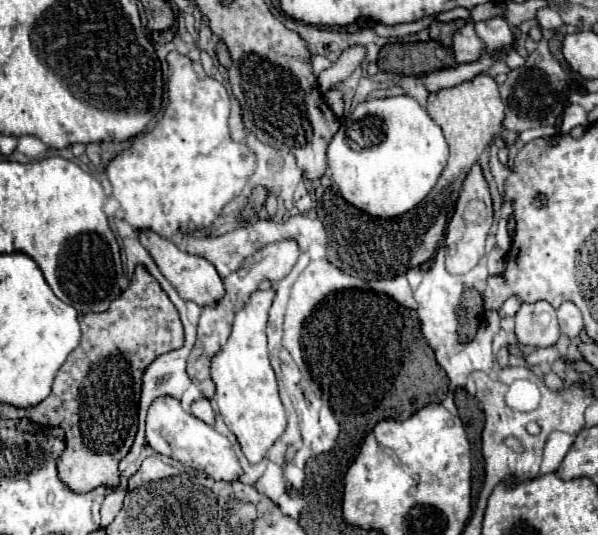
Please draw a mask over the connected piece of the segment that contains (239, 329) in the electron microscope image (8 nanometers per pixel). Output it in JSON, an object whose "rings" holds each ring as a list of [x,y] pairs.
{"rings":[[[274,287],[268,291],[252,293],[248,303],[236,313],[232,333],[226,345],[212,357],[210,363],[210,375],[216,385],[214,403],[218,407],[222,421],[236,435],[240,449],[250,463],[260,463],[286,429],[286,411],[278,395],[274,369],[268,361],[264,333],[274,293]]]}

